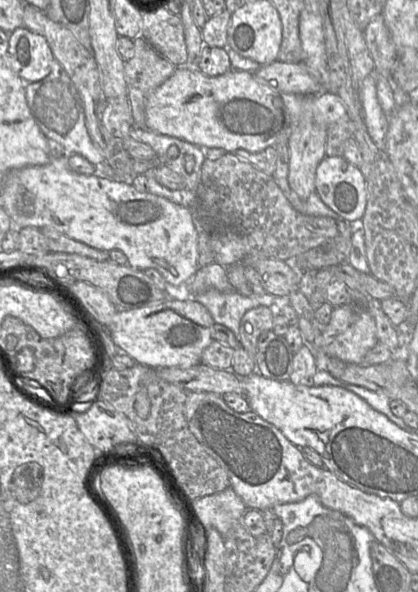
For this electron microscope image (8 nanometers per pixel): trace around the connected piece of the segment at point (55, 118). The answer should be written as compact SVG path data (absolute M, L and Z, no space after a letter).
M54 59L51 71L44 79L25 85L25 96L42 133L49 140L56 142L64 154L79 154L94 165L108 163L89 136L81 96L58 60Z

